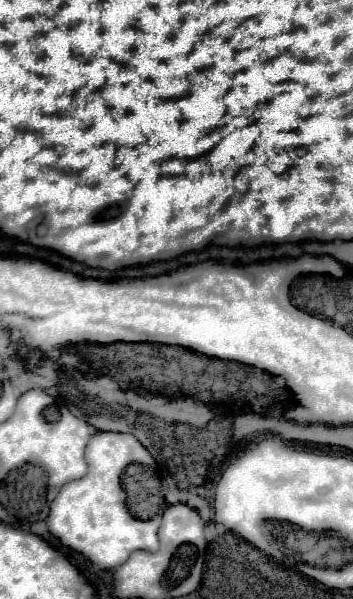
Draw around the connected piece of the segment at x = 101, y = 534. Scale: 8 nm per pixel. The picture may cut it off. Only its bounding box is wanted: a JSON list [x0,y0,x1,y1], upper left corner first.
[47,431,161,571]

